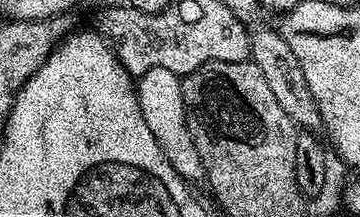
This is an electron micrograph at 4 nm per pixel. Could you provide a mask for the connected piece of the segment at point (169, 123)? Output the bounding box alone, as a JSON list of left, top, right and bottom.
[135,66,205,182]

